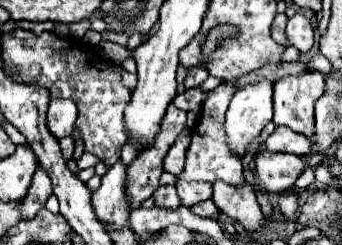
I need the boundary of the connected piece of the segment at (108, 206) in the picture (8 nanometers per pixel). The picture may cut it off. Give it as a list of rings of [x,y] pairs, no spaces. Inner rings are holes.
[[[119,159],[101,177],[101,187],[93,193],[93,207],[97,219],[107,221],[113,227],[123,227],[131,213],[125,179],[127,179],[127,165]]]

